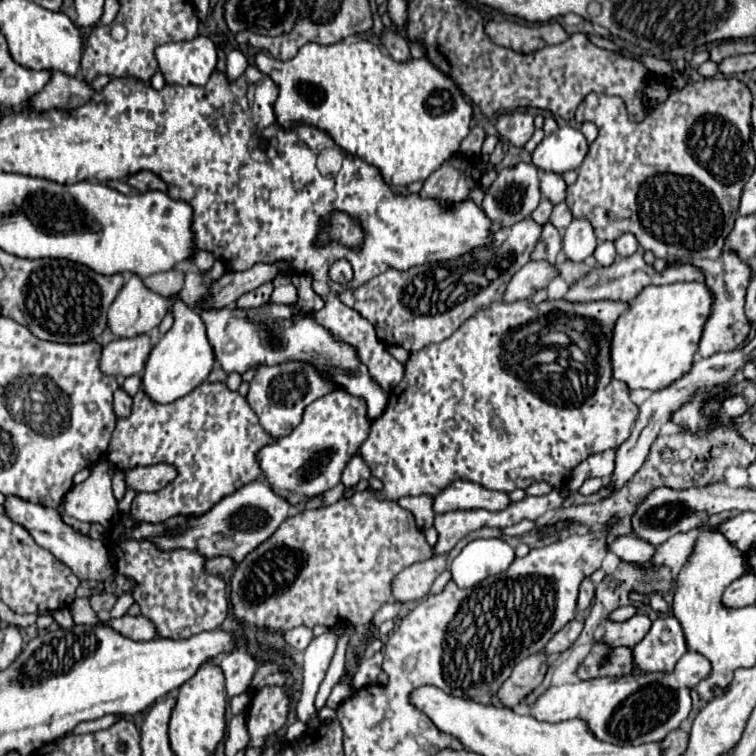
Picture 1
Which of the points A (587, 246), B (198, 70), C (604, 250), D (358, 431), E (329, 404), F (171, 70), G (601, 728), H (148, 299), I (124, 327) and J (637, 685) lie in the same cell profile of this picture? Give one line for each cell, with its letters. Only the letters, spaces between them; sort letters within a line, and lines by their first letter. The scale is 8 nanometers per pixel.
A
B F
C
D E
G J
H I

